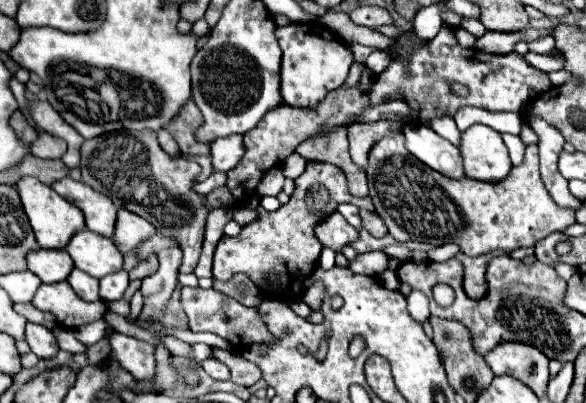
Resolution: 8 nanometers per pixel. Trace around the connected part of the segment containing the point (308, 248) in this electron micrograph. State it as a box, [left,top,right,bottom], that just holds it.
[212,162,374,298]

